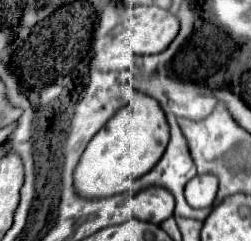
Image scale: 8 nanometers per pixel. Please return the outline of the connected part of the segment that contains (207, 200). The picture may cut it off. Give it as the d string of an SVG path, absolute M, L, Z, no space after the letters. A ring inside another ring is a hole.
M197 175L185 187L185 199L191 207L211 207L217 195L217 181L211 175Z

